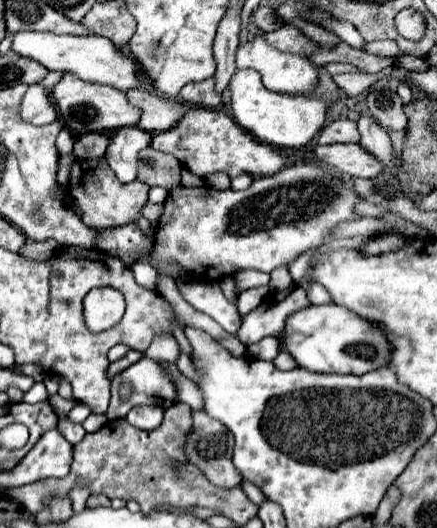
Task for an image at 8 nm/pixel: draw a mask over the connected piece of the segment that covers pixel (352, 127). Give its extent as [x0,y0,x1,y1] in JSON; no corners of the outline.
[318,119,358,145]

